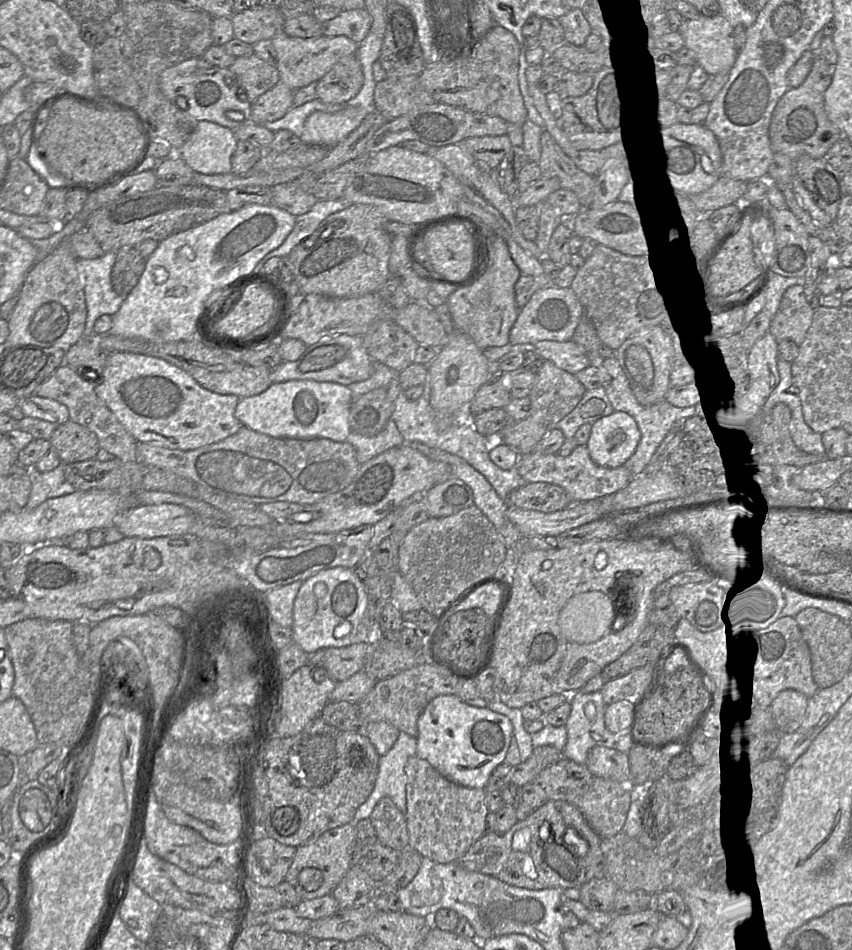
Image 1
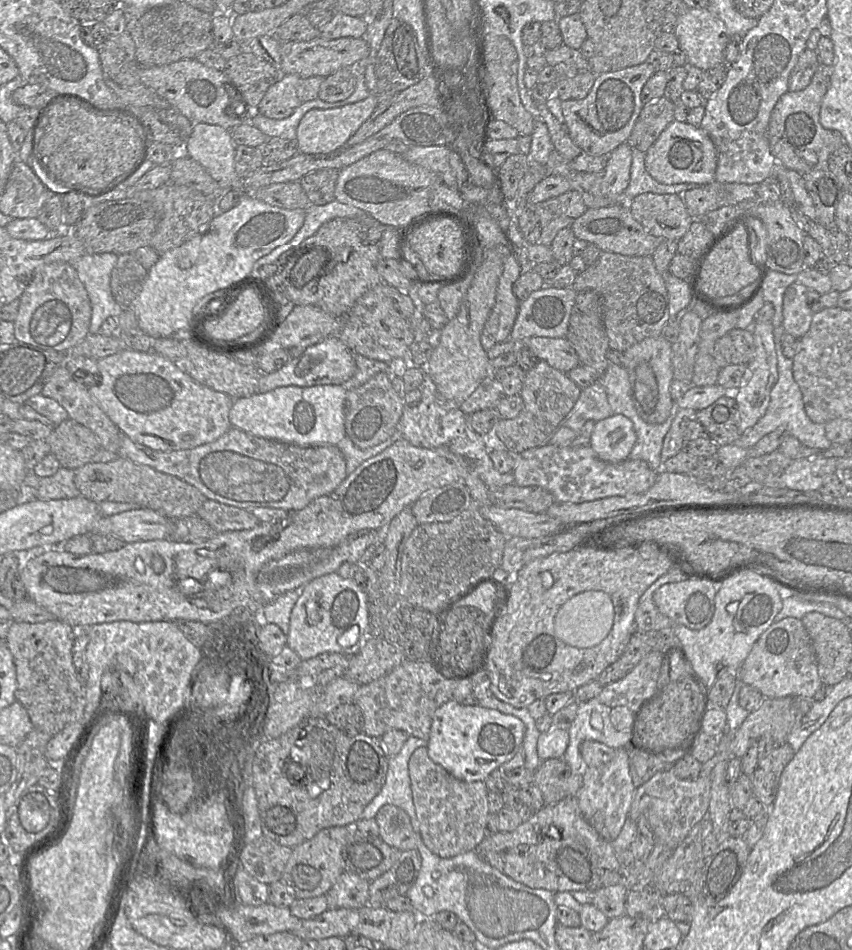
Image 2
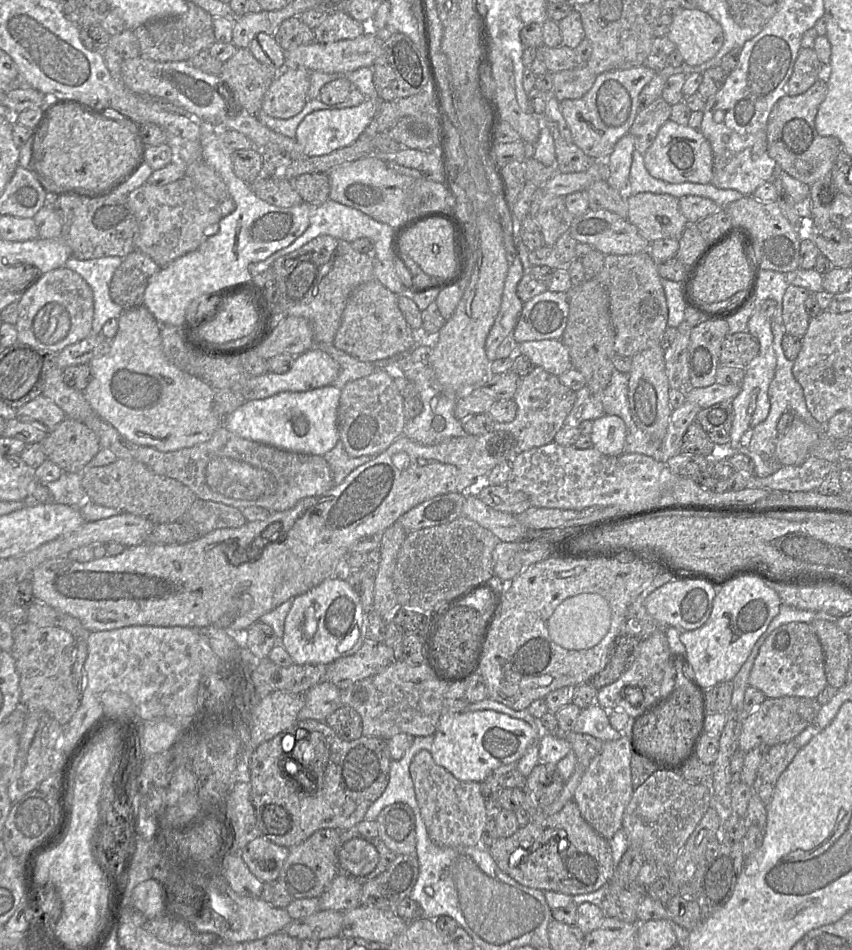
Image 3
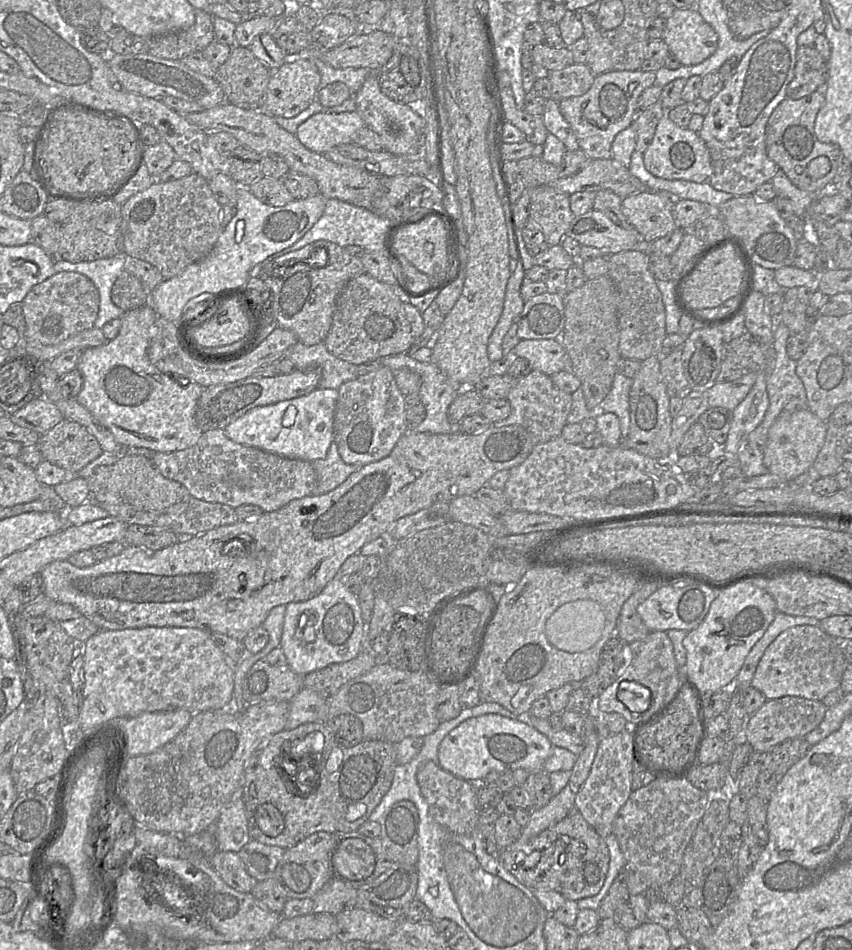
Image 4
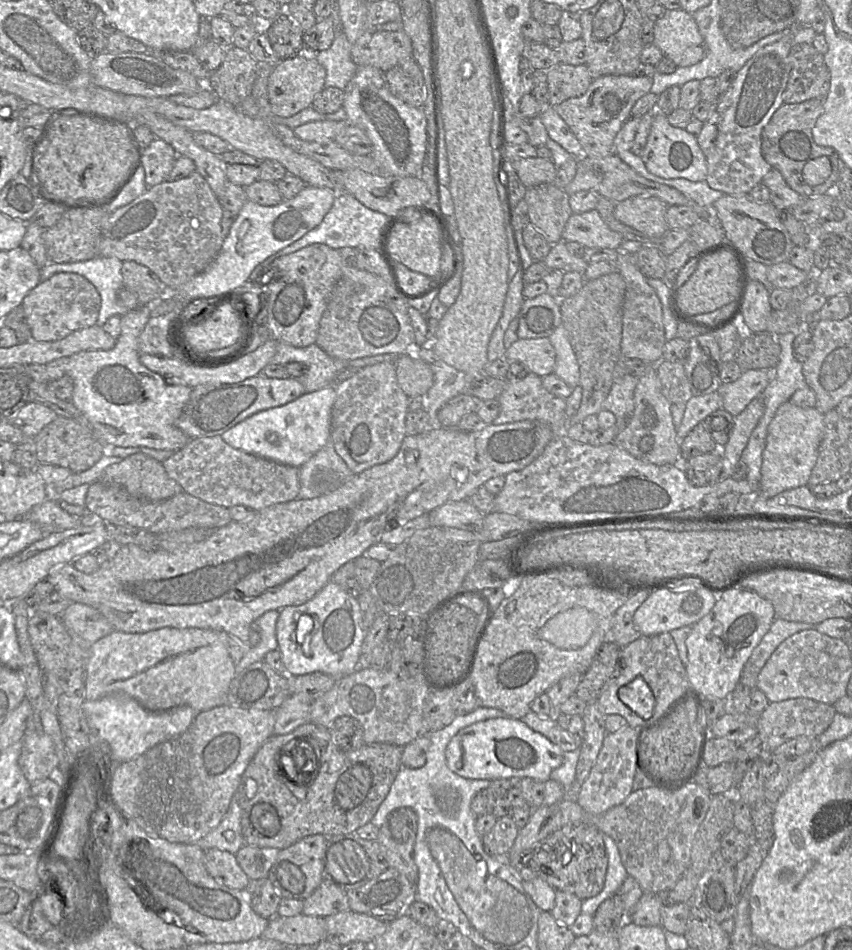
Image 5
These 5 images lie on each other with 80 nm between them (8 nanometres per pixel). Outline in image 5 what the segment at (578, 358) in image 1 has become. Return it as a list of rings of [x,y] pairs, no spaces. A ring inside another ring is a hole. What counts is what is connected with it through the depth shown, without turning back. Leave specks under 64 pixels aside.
[[[549,338],[518,339],[505,350],[508,361],[523,363],[540,377],[554,373],[556,353]]]

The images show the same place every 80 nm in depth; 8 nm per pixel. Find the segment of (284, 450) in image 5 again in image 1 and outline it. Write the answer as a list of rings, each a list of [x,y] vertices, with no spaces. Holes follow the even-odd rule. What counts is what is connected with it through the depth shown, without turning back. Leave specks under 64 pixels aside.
[[[315,380],[272,383],[258,395],[241,398],[235,409],[243,426],[275,438],[327,438],[345,442],[351,432],[349,414],[352,393],[348,386]]]

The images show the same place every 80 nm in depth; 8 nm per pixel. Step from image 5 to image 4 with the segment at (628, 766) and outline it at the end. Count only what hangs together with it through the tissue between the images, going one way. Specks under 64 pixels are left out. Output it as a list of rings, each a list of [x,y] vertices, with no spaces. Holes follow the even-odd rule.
[[[632,727],[601,738],[590,772],[575,797],[575,808],[604,839],[612,834],[614,819],[632,793],[634,737]]]

